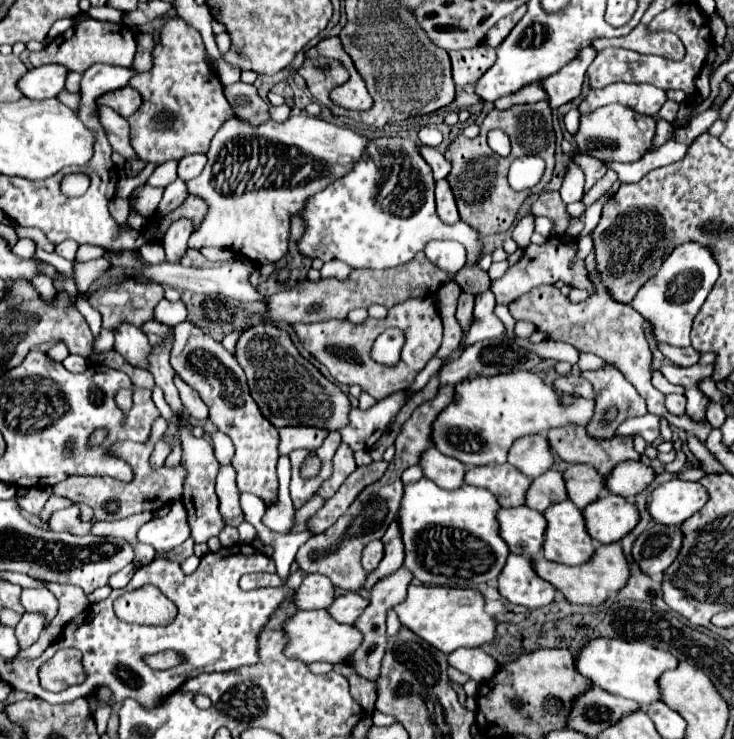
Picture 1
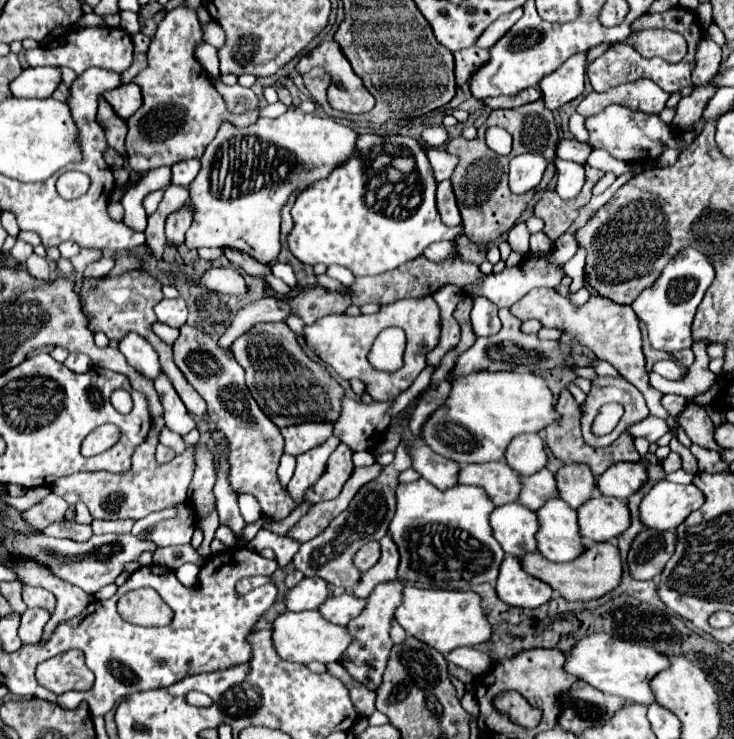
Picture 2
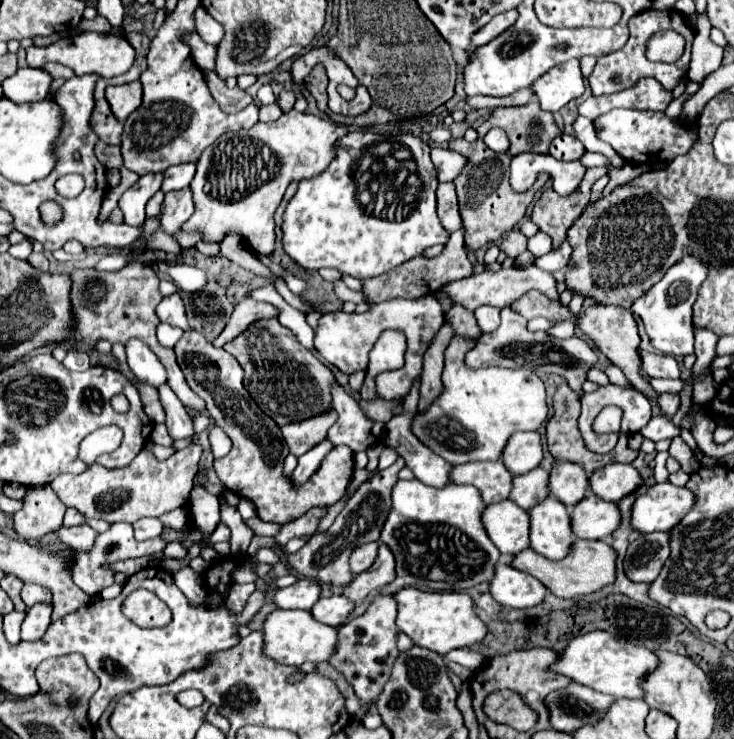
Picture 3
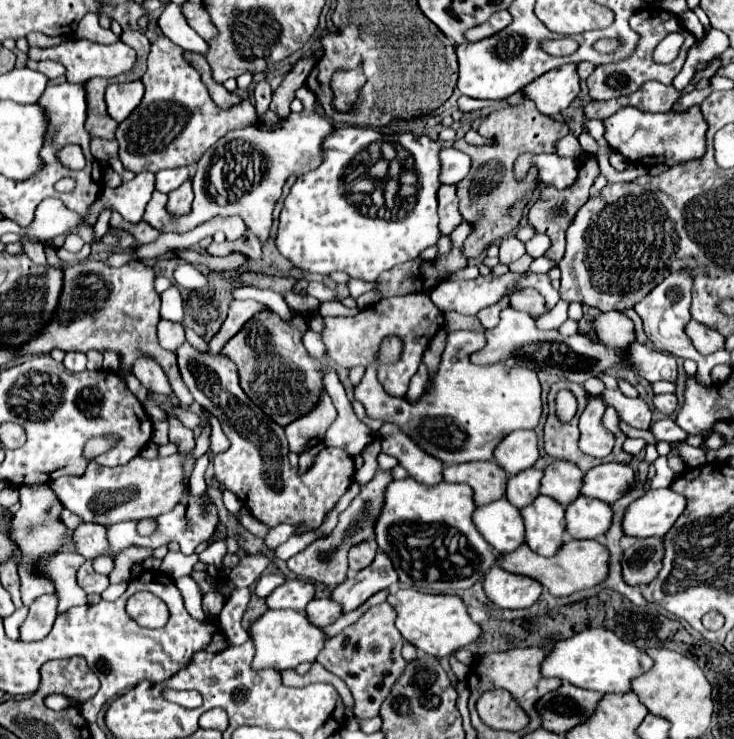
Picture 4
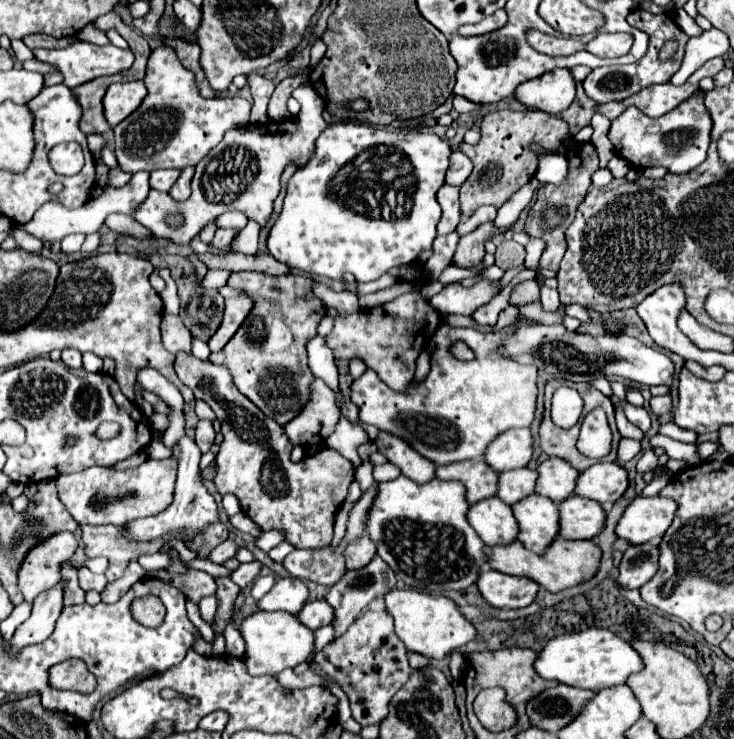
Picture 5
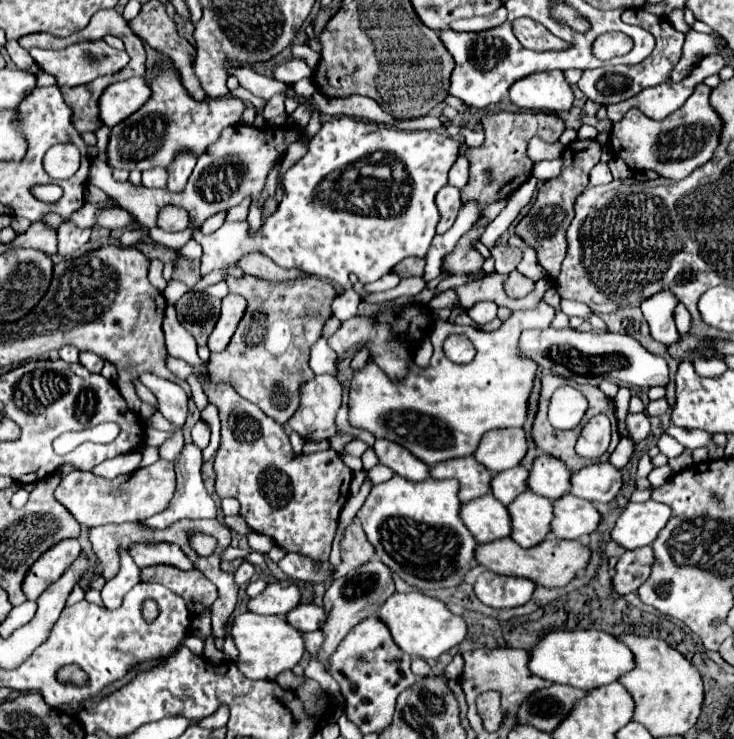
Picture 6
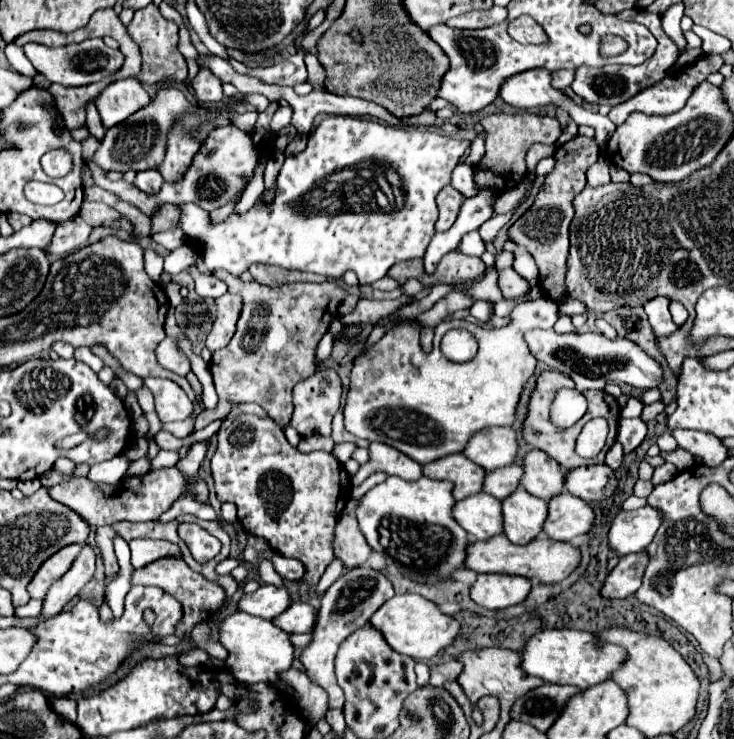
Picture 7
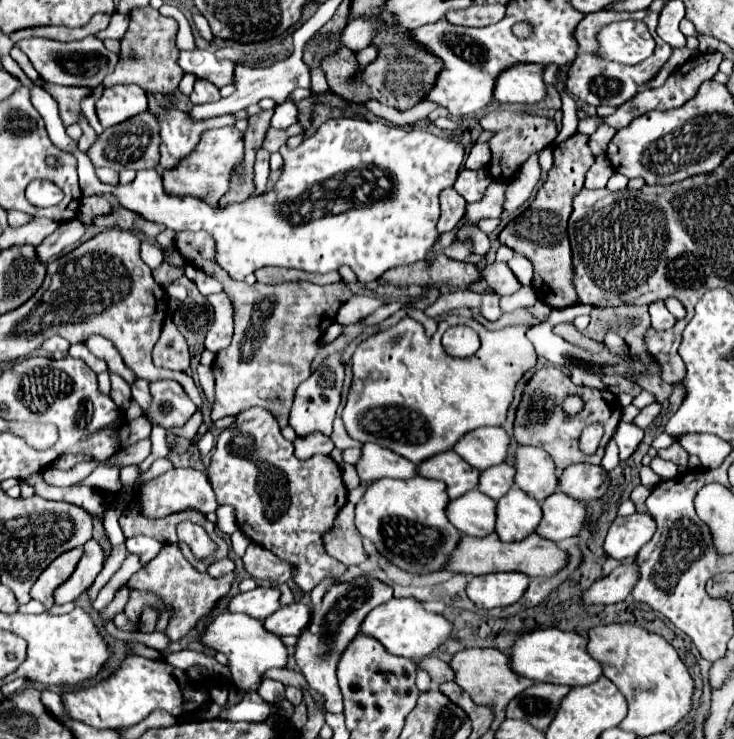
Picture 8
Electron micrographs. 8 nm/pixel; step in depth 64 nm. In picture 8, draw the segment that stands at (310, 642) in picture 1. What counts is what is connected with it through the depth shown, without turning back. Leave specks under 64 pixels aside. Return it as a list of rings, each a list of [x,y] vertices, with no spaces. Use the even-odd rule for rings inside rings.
[[[216,614],[206,630],[200,634],[200,642],[214,652],[222,652],[230,658],[230,672],[232,680],[242,690],[258,690],[260,678],[268,668],[284,668],[286,666],[286,648],[276,638],[276,634],[266,632],[260,620],[254,620],[246,614]]]

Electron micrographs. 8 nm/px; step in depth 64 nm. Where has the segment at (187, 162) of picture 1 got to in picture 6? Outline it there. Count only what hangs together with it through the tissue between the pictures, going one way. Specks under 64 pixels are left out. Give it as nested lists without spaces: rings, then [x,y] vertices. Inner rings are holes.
[[[152,168],[142,172],[142,184],[146,188],[164,189],[167,187],[168,174],[164,168]]]

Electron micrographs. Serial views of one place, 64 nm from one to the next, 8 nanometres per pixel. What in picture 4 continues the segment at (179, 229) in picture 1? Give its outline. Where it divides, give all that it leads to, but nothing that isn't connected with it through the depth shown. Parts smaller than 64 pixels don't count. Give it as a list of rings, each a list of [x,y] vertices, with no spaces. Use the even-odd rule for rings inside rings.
[[[188,178],[182,186],[178,186],[176,190],[172,190],[168,194],[168,212],[174,216],[188,214],[190,204],[192,204],[192,186],[190,186],[190,178]]]

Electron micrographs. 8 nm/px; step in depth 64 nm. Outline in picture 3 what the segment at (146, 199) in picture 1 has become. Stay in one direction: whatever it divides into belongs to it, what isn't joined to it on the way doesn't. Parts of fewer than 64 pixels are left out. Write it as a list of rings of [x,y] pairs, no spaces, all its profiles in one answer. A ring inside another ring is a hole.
[[[159,190],[150,200],[148,200],[148,204],[146,204],[146,216],[148,216],[148,218],[158,216],[158,214],[162,212],[164,197],[165,195]]]

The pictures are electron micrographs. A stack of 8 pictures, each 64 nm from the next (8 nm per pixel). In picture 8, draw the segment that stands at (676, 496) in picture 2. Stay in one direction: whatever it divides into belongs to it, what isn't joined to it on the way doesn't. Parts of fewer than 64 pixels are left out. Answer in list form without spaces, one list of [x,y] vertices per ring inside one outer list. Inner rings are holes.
[[[630,514],[626,518],[616,518],[606,534],[604,552],[608,558],[626,560],[634,558],[640,548],[652,538],[654,520],[648,514]]]

